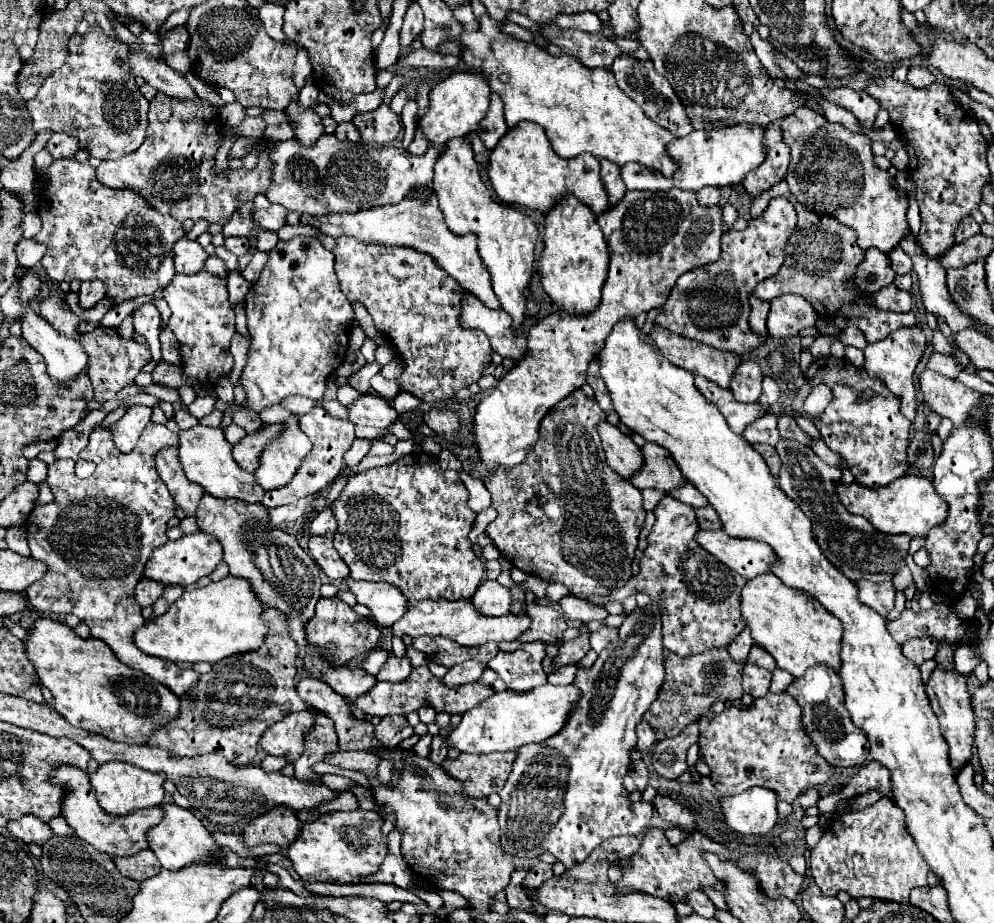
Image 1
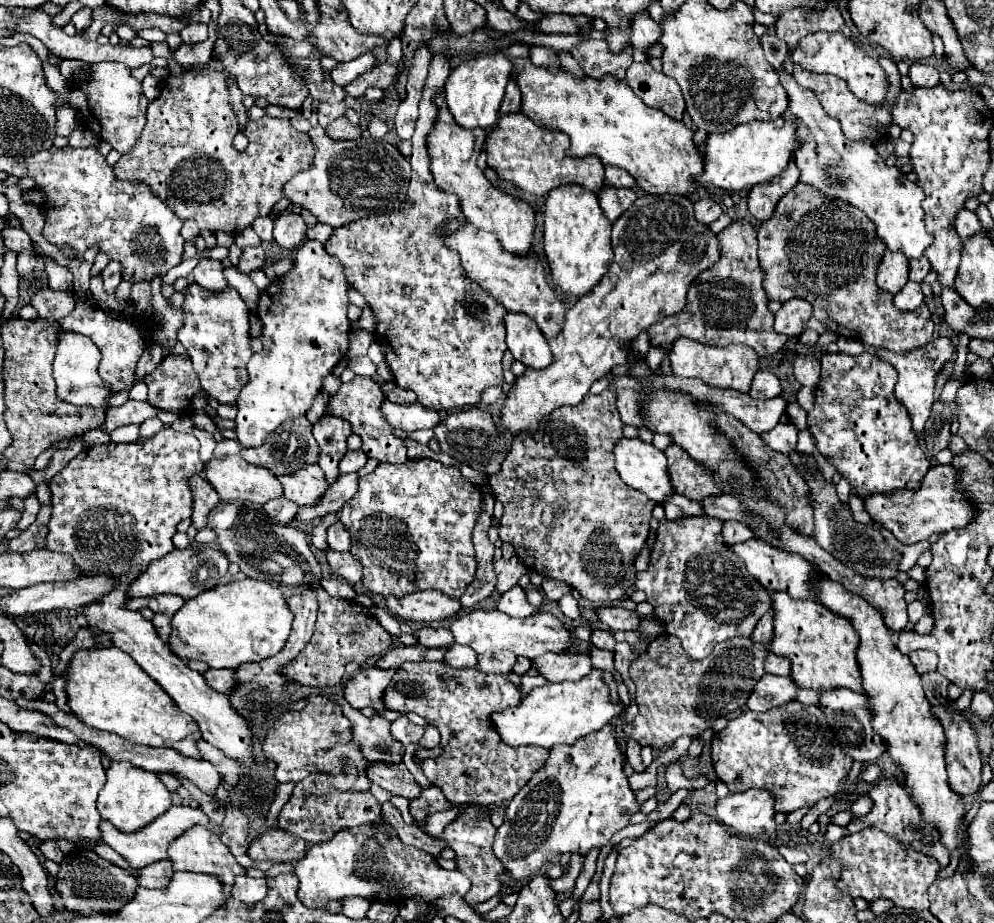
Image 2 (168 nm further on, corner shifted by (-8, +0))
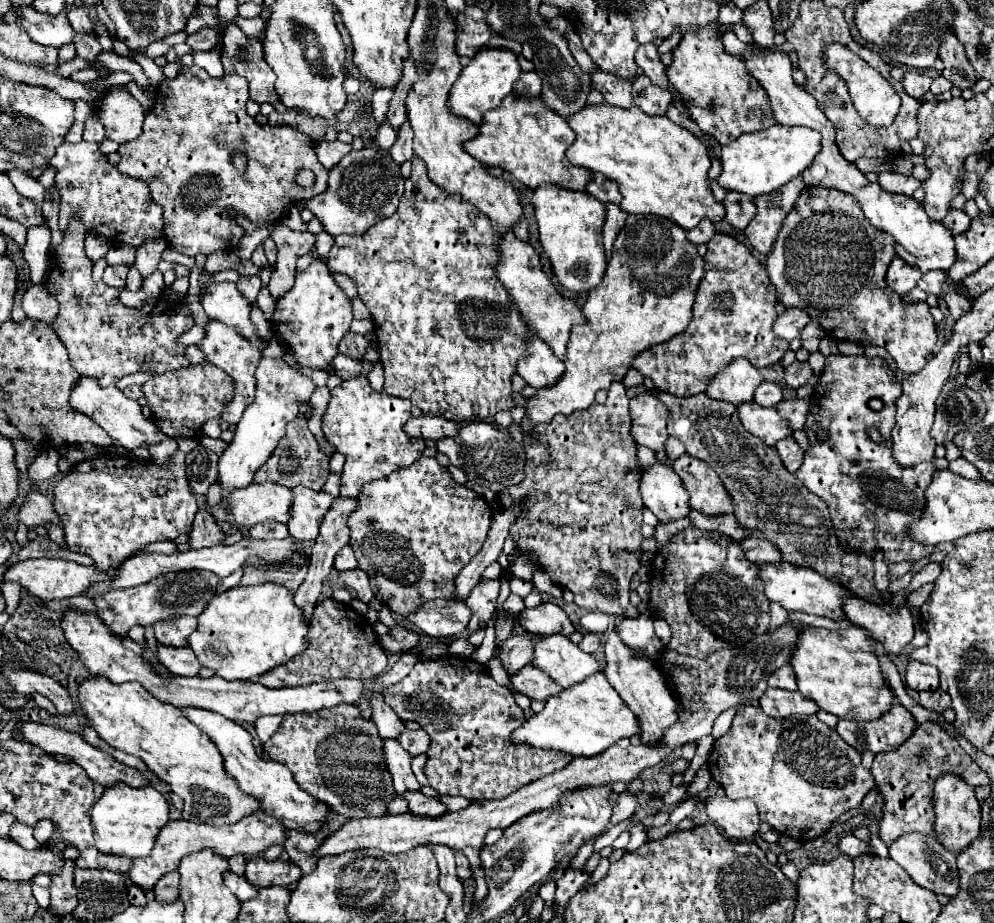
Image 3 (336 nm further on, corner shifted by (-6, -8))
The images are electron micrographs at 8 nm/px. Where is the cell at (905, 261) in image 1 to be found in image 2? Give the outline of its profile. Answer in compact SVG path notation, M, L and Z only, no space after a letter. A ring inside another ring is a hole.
M920 258L920 260L910 260L910 280L914 282L922 282L924 276L930 272L930 262L928 258Z

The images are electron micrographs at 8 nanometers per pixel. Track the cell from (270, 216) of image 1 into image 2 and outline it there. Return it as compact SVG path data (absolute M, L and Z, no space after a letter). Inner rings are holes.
M284 212L278 220L274 220L274 240L280 248L286 250L294 250L302 242L306 242L306 230L308 226L298 214Z

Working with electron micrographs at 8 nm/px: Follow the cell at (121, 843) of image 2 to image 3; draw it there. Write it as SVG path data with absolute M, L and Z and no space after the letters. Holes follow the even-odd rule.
M254 812L246 818L242 818L236 824L224 824L224 826L210 826L210 824L196 824L196 822L186 822L186 820L168 820L168 824L160 830L156 836L154 848L150 856L146 858L134 858L132 868L130 868L130 880L138 884L144 890L152 890L154 884L166 874L178 868L182 856L188 856L192 852L212 848L214 852L222 854L224 858L232 858L236 854L260 854L272 844L282 844L284 842L284 828L272 820L266 812Z

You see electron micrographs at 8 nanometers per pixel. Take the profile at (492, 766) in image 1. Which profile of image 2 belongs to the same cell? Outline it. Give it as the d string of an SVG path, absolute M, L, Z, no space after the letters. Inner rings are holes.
M446 662L402 664L384 694L384 702L388 710L416 712L430 726L436 726L440 730L442 754L438 754L436 758L422 760L420 768L426 774L426 778L444 792L450 804L470 804L470 802L472 804L508 804L520 792L520 788L528 784L530 776L534 776L534 772L538 772L538 768L546 764L548 752L550 752L548 748L538 748L538 746L510 748L508 744L502 744L502 740L498 740L498 732L490 728L490 716L494 712L502 712L506 708L518 706L520 700L522 700L522 694L504 676L498 676L498 674L490 676L490 674L478 672L476 668L458 670L448 666Z

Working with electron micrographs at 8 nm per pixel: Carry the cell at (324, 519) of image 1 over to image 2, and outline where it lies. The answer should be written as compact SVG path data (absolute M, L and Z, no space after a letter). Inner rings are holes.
M334 522L330 528L328 528L328 546L332 550L338 550L338 552L346 552L350 550L350 534L346 532L346 528L338 522Z

